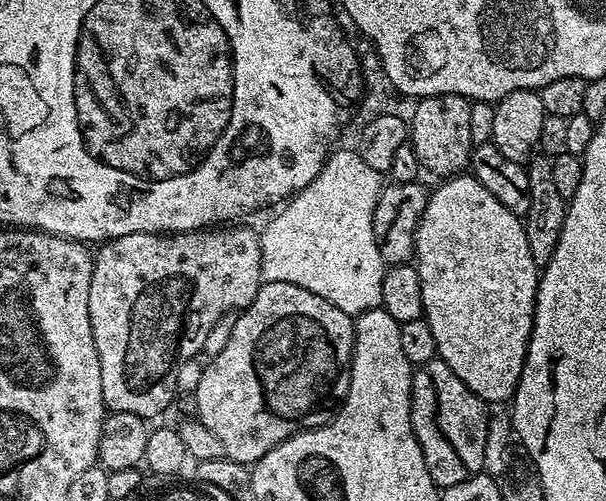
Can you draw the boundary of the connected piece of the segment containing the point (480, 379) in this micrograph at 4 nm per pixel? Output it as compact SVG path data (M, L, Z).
M472 173L454 174L452 178L446 178L440 184L442 186L437 191L434 189L430 193L429 204L417 229L415 265L419 272L419 288L423 288L423 317L435 335L437 357L445 361L447 368L451 368L451 372L455 372L455 376L459 376L459 380L463 380L463 384L467 384L467 388L471 388L471 392L475 392L475 396L482 398L486 404L508 403L517 391L519 376L523 372L523 364L527 356L529 337L533 331L539 267L537 261L531 256L531 244L527 244L524 221L515 212L503 208L503 204L499 204L499 200L495 200L495 196L491 196L491 192L487 192L487 188L483 188L483 184L474 178Z

